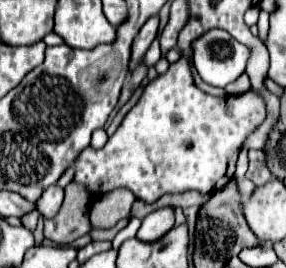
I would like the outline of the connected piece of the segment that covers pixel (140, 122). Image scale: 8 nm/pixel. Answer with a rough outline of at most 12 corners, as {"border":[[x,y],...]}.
{"border":[[187,57],[147,83],[105,147],[91,201],[155,203],[233,179],[261,97],[207,95]]}

